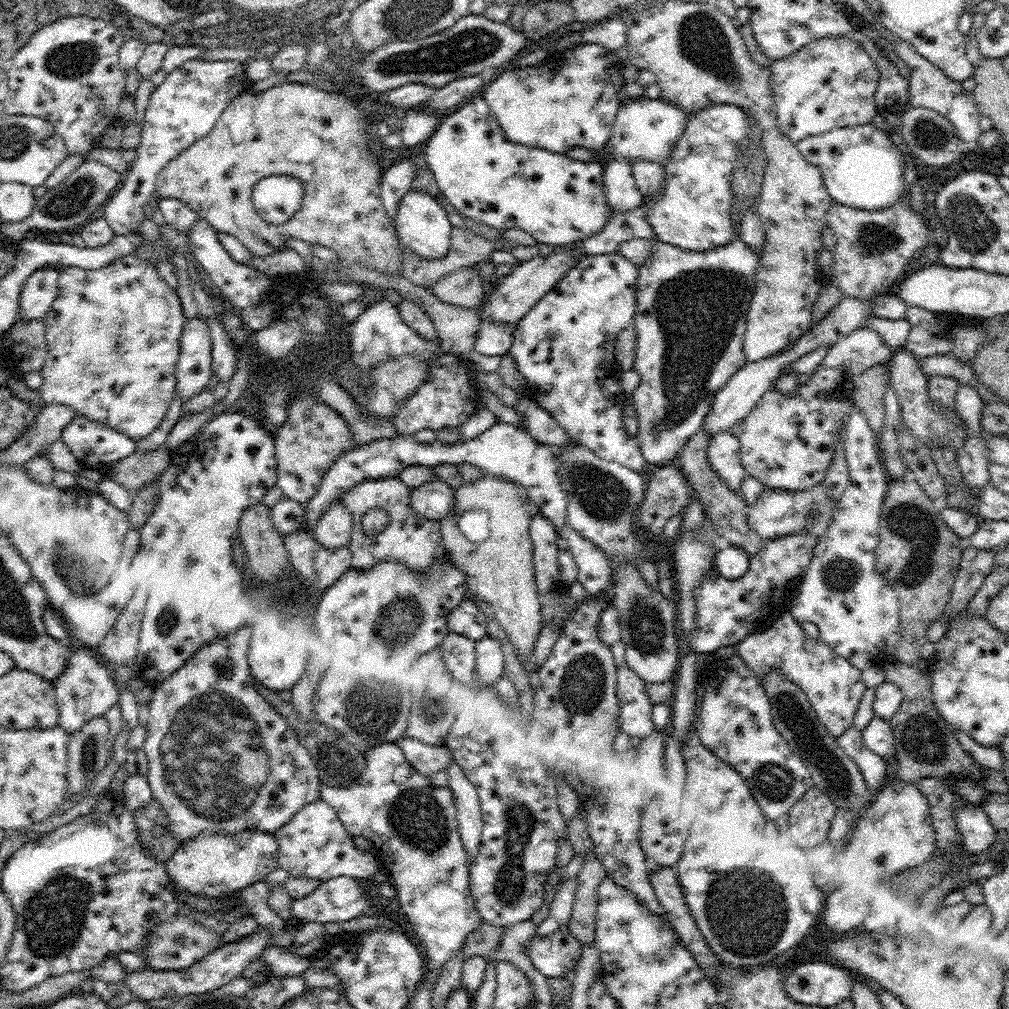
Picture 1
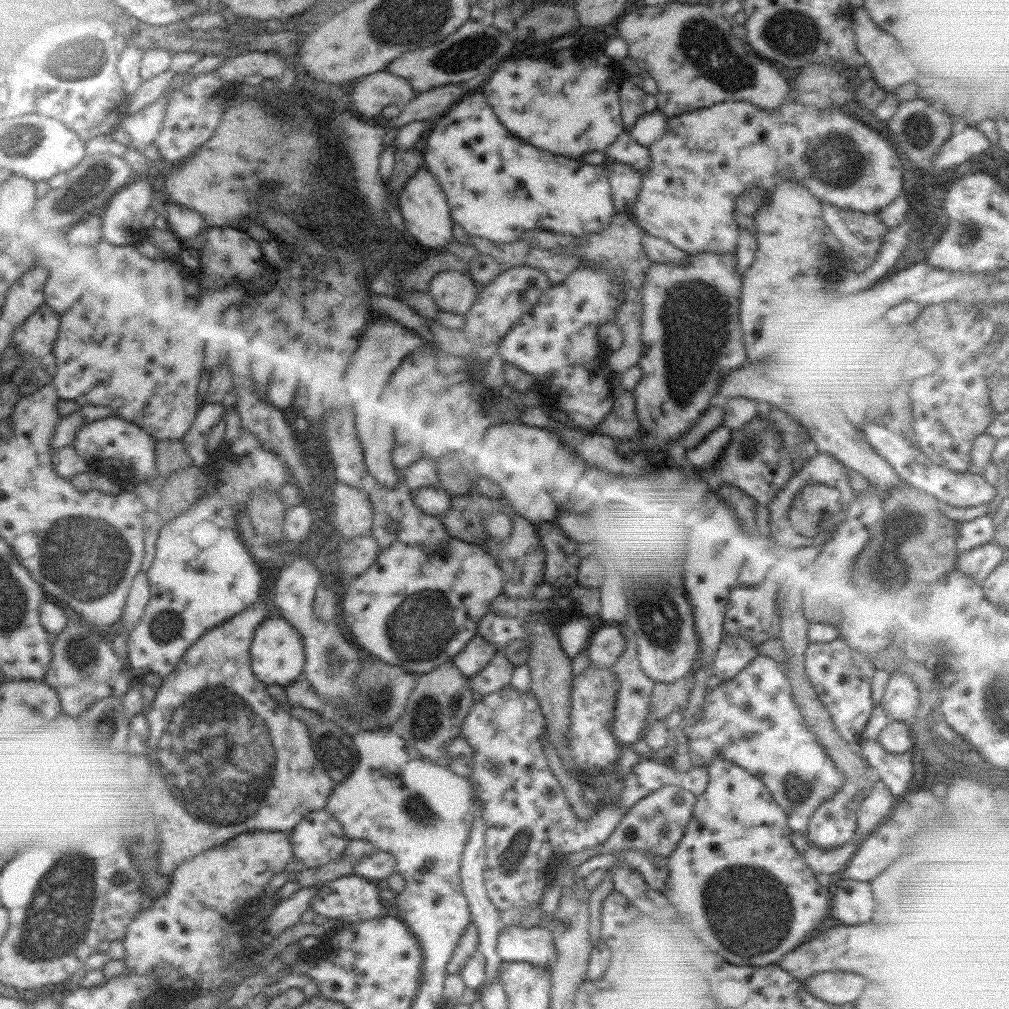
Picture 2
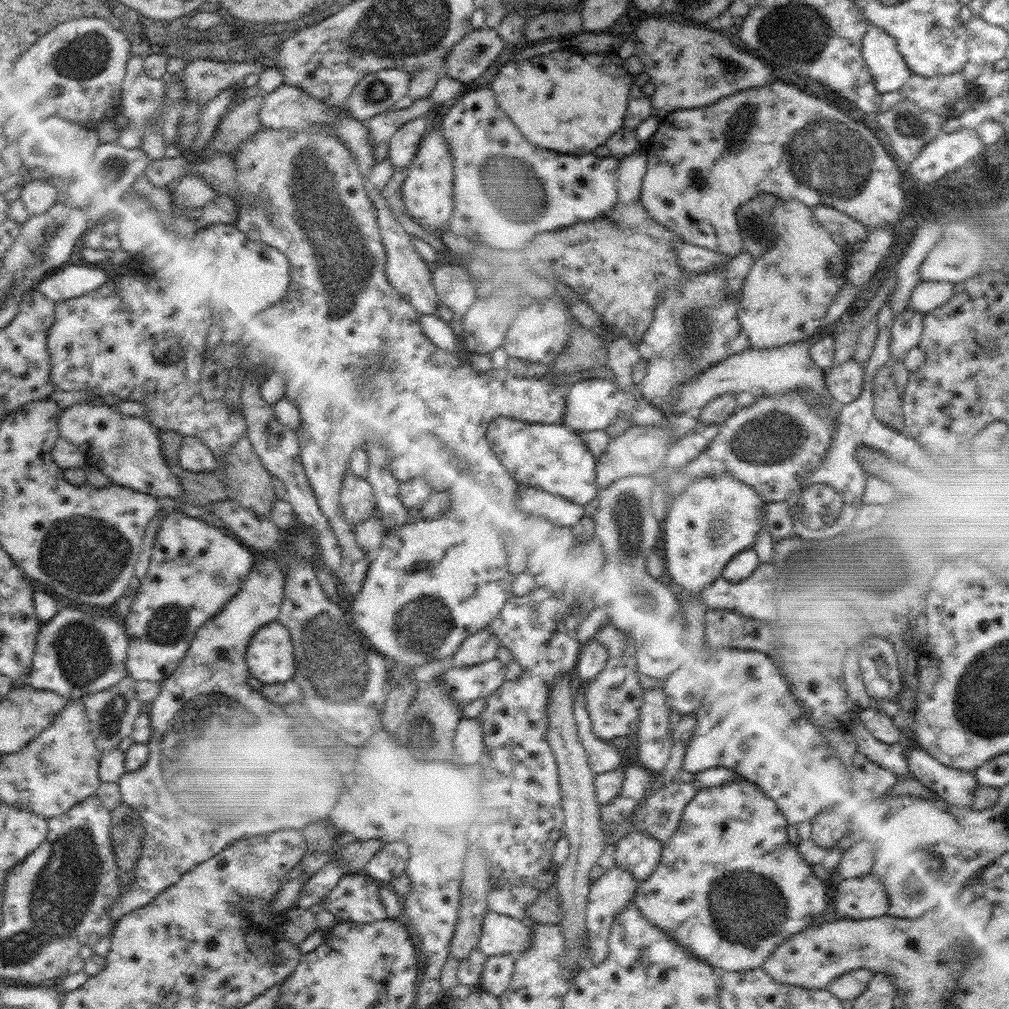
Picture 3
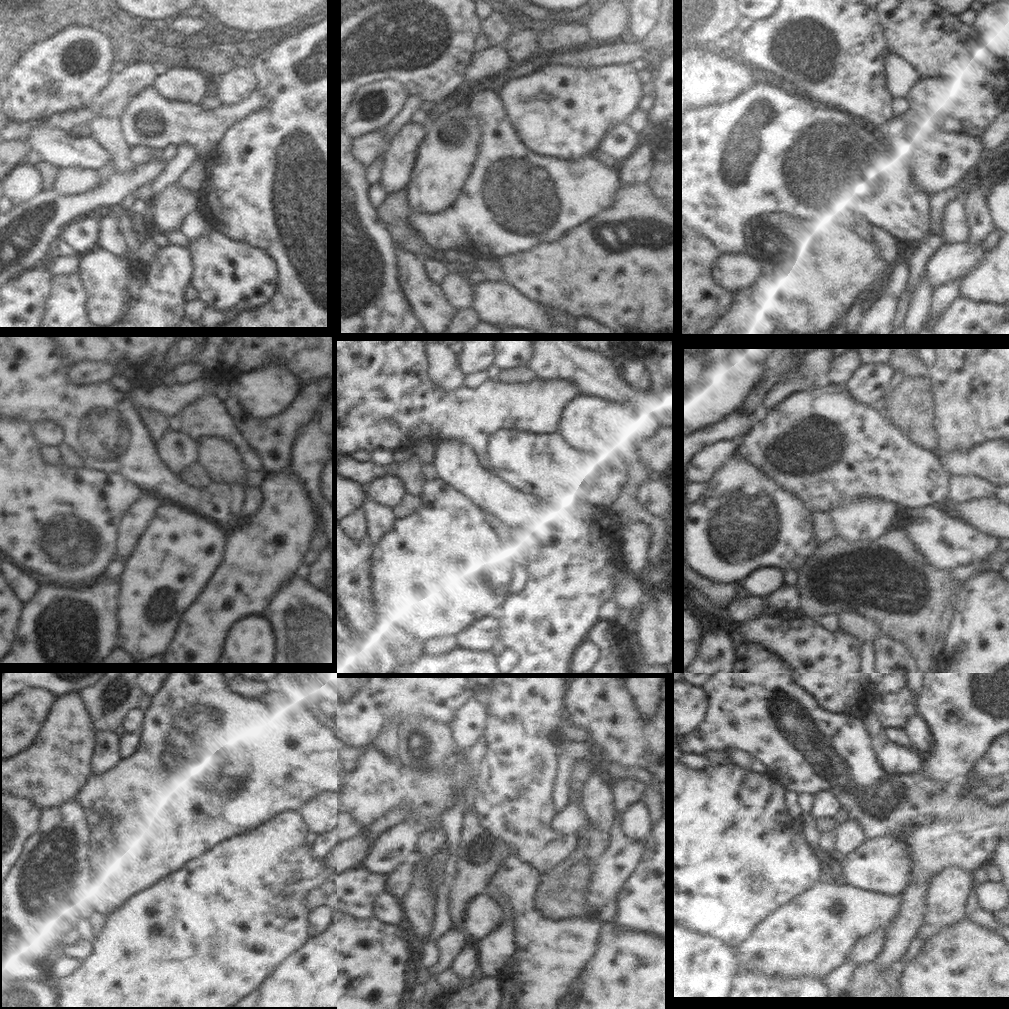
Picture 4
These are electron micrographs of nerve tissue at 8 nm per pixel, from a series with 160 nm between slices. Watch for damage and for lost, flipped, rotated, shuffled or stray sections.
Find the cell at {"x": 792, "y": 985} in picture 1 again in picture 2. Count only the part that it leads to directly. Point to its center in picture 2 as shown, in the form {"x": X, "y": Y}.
{"x": 837, "y": 987}

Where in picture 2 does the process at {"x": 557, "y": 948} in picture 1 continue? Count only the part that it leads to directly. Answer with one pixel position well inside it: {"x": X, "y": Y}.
{"x": 535, "y": 945}

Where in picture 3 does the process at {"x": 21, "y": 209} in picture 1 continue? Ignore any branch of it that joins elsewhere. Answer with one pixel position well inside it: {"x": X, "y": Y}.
{"x": 39, "y": 196}

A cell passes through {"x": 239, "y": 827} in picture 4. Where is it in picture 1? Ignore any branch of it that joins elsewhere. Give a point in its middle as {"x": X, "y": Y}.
{"x": 222, "y": 761}

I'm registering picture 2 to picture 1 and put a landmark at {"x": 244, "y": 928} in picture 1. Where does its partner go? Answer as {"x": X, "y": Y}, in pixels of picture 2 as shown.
{"x": 245, "y": 928}

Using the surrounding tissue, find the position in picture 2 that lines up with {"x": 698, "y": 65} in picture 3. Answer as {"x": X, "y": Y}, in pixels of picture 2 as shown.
{"x": 695, "y": 66}

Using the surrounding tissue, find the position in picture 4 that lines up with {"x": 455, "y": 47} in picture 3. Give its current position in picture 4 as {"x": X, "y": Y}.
{"x": 458, "y": 54}

